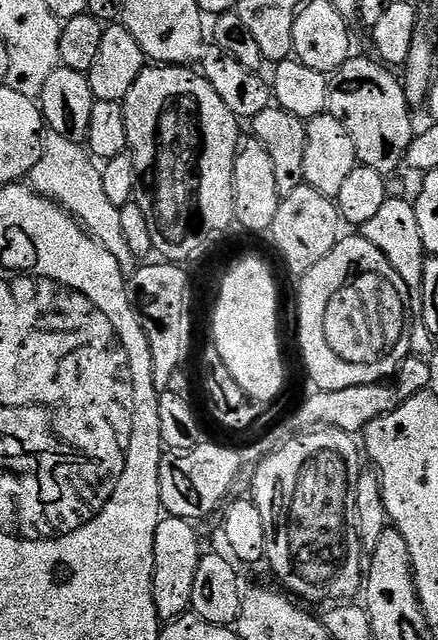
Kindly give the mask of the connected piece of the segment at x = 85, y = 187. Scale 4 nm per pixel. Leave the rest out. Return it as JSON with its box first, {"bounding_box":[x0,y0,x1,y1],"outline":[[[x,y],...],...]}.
{"bounding_box":[29,130,139,277],"outline":[[[50,130],[44,134],[41,157],[37,165],[33,165],[29,183],[39,194],[54,200],[74,215],[87,233],[116,257],[125,277],[130,277],[136,271],[139,260],[126,243],[125,233],[122,232],[120,207],[113,205],[107,196],[102,170],[82,144],[69,141],[56,131]]]}

